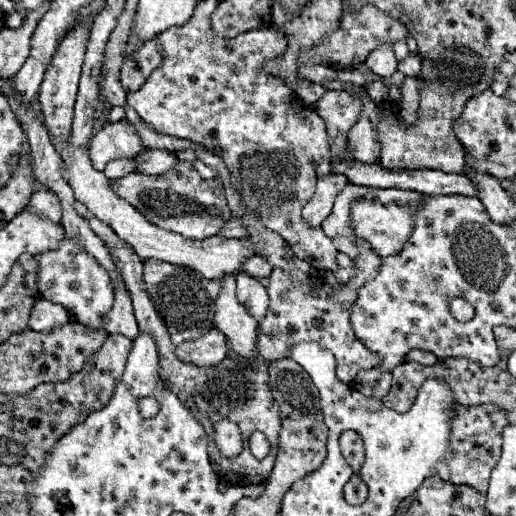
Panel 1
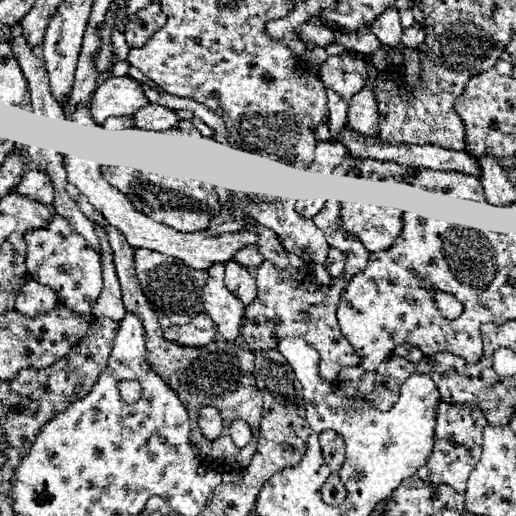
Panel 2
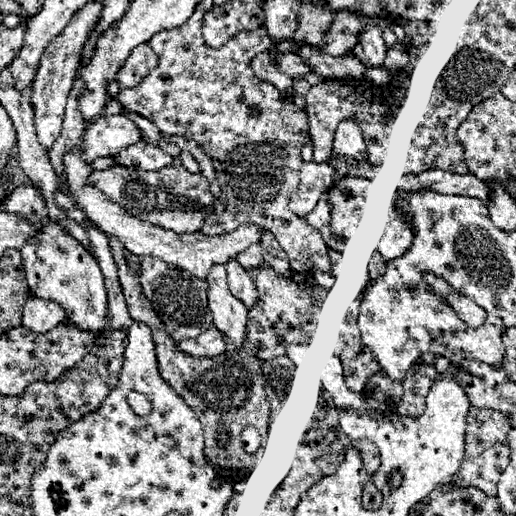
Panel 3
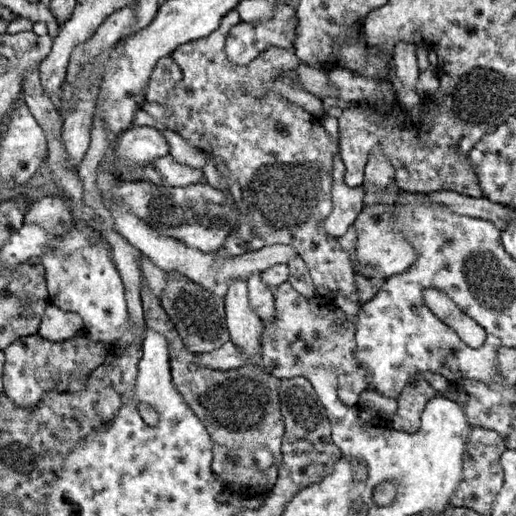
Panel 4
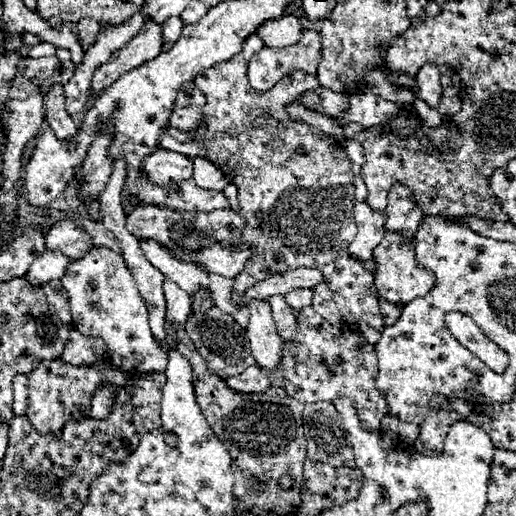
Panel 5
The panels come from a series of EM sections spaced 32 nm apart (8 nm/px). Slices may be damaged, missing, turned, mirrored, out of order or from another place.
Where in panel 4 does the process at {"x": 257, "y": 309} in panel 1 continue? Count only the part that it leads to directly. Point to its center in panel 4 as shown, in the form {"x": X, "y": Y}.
{"x": 262, "y": 298}

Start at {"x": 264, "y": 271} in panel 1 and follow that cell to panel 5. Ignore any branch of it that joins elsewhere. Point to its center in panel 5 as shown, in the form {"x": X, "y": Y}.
{"x": 304, "y": 297}

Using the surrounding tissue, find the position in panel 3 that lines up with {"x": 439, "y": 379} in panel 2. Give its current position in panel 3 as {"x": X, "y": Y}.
{"x": 465, "y": 386}

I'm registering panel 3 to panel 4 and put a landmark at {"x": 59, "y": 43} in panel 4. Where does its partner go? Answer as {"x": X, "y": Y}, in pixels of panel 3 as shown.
{"x": 31, "y": 35}

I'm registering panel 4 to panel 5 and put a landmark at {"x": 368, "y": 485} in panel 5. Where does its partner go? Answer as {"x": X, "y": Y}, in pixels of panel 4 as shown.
{"x": 345, "y": 460}

